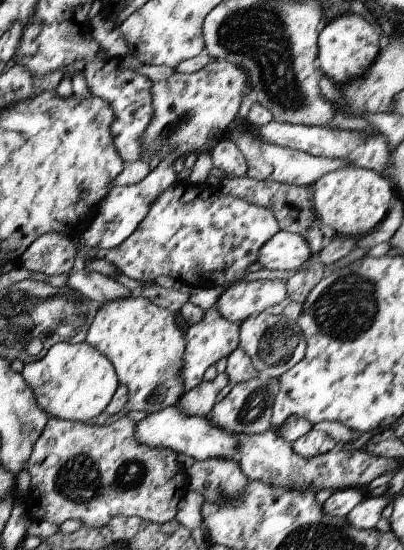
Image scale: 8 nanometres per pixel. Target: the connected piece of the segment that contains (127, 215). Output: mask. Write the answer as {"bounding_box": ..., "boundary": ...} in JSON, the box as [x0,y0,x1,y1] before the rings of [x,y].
{"bounding_box":[79,151,177,251],"boundary":[[[169,151],[161,159],[160,164],[155,166],[153,171],[138,184],[111,188],[108,196],[99,204],[97,214],[90,221],[88,228],[82,232],[79,243],[90,248],[111,251],[117,249],[125,240],[128,240],[149,213],[149,206],[155,201],[155,198],[176,182],[177,173],[174,170],[176,160],[174,152]]]}

